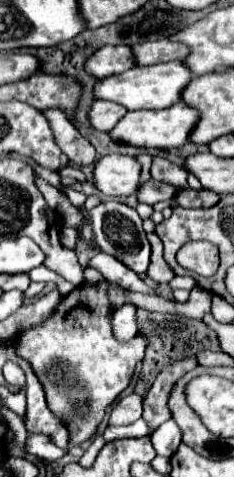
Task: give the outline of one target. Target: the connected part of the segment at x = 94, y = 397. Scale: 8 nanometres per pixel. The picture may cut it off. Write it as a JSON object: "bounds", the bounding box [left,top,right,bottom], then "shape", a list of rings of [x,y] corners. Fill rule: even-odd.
{"bounds":[18,282,146,446],"shape":[[[108,282],[74,288],[42,326],[22,330],[18,336],[18,354],[26,358],[38,374],[48,408],[66,422],[72,436],[70,446],[78,446],[96,434],[106,406],[128,386],[146,350],[146,340],[140,336],[124,344],[114,338],[110,328],[112,304],[106,290]]]}

